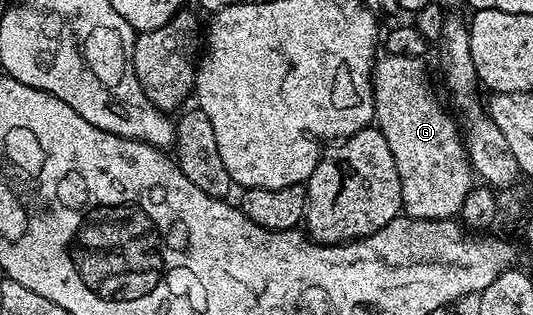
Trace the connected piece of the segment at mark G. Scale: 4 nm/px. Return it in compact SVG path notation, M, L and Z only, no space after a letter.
M387 54L377 56L372 66L372 98L374 99L374 118L375 128L379 129L382 135L386 135L386 143L390 143L390 155L394 155L394 163L398 169L398 179L402 183L402 203L404 204L403 212L414 219L430 219L431 221L447 221L455 218L460 212L462 203L466 195L472 189L474 184L474 174L472 164L468 161L468 151L464 148L464 138L457 122L444 114L442 106L436 102L436 97L432 94L432 85L428 82L428 69L420 62L419 56L402 56L400 54Z

